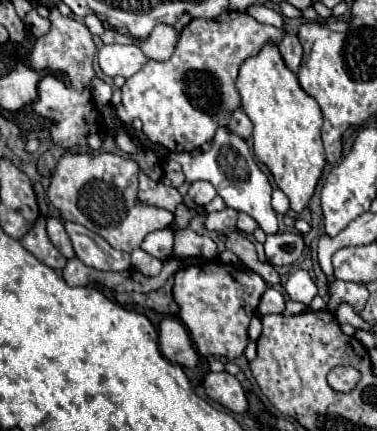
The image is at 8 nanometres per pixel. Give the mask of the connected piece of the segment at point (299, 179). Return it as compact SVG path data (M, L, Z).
M271 42L241 64L235 84L241 94L241 108L253 122L255 156L267 164L277 186L289 196L291 208L301 212L307 208L325 166L321 142L323 118L317 100L301 88L297 74L281 62L281 52Z

